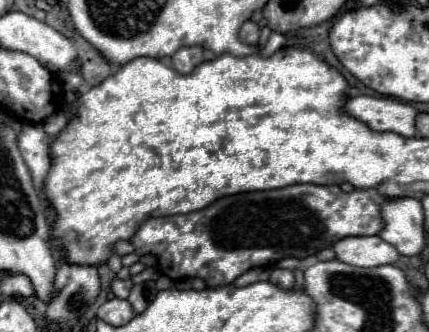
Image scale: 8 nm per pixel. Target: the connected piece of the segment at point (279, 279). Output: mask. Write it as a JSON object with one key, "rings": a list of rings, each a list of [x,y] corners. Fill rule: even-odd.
{"rings":[[[272,269],[270,273],[270,281],[282,289],[290,289],[294,287],[294,273],[290,269]]]}

